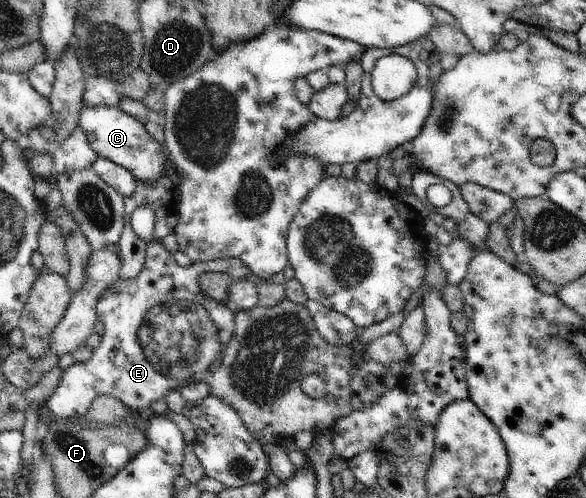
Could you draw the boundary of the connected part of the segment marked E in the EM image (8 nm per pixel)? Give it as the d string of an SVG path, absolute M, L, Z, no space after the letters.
M147 205L135 209L131 216L131 225L140 240L146 242L145 260L141 271L133 279L119 276L98 301L96 314L104 323L100 345L93 350L90 360L76 363L63 371L59 385L44 404L48 416L80 419L100 395L115 396L136 412L139 408L150 407L153 401L164 398L167 392L179 389L185 382L207 380L215 371L217 361L223 356L224 349L232 338L235 313L227 304L208 298L201 292L199 276L206 271L212 271L227 274L234 280L252 278L249 268L237 258L200 261L187 267L178 265L174 261L174 255L166 250L162 242L153 238L155 212Z

